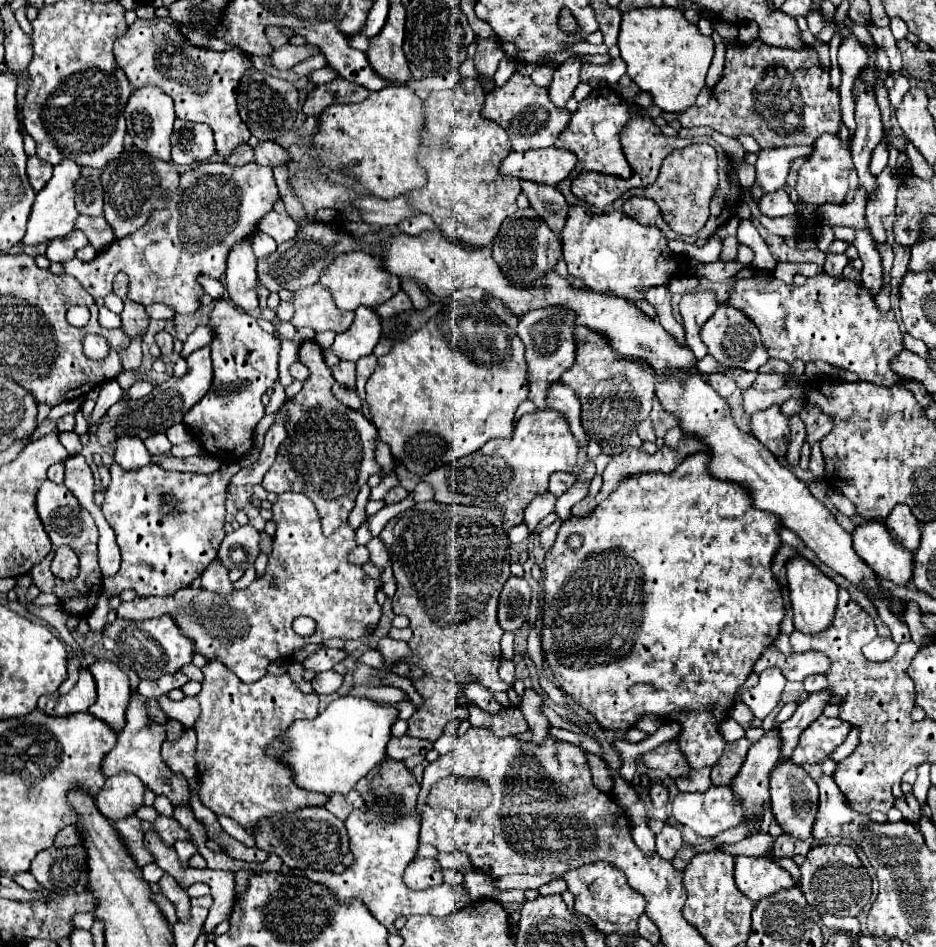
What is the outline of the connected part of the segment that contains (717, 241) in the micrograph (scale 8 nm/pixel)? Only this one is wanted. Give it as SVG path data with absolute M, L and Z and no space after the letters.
M713 234L705 246L695 246L695 244L687 244L687 242L677 242L677 240L671 240L671 250L675 250L677 254L687 254L691 258L695 258L697 262L715 262L721 254L721 248L723 248L723 240Z

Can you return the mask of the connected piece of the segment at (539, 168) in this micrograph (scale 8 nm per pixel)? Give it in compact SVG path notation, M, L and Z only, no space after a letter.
M551 146L545 150L511 152L501 162L499 172L535 184L557 186L571 174L573 168L575 168L575 154L567 154L565 150Z

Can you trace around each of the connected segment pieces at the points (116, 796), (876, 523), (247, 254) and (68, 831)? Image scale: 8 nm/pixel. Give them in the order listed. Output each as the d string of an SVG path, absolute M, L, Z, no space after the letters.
M123 772L105 780L95 804L107 820L117 822L133 816L143 806L143 792L143 782L139 782L135 774Z
M869 520L851 532L855 554L871 570L895 584L907 584L913 576L913 556L885 528L883 520Z
M253 234L231 248L227 256L227 292L237 308L257 308L257 258L253 254Z
M67 826L63 828L57 836L55 836L55 844L57 848L63 848L63 846L75 846L75 844L81 844L81 836L79 836L79 830L75 826Z

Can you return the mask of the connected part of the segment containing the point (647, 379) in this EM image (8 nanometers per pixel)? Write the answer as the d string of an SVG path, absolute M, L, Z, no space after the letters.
M583 326L575 328L575 342L575 364L559 382L569 386L581 402L581 426L585 428L585 434L609 456L621 454L627 446L639 448L643 440L637 434L637 426L649 416L655 398L655 378L651 378L651 370L647 370L645 362L631 362L619 358L619 354L611 354L607 342L603 342L599 334L583 330Z

